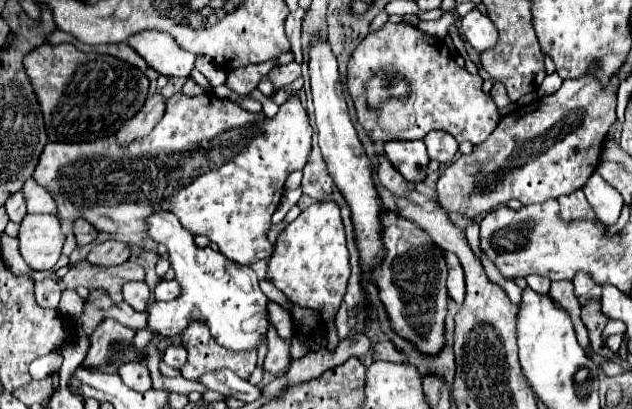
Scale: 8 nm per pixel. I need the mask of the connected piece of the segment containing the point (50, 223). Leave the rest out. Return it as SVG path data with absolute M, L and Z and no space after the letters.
M26 215L20 223L18 251L34 271L48 271L60 259L64 229L56 215Z

